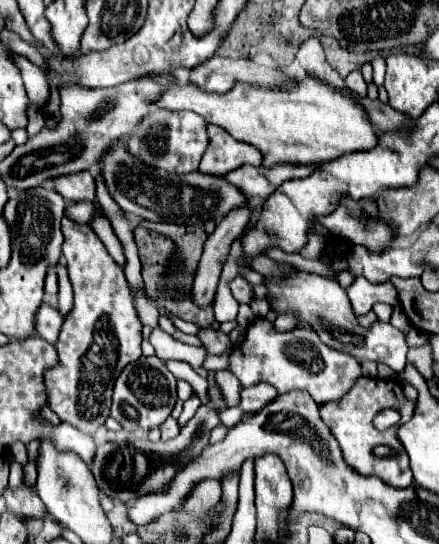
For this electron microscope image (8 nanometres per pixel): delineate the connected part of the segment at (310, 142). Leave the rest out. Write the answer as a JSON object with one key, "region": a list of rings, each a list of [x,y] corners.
{"region":[[[315,76],[295,80],[287,90],[237,82],[225,94],[205,94],[203,90],[193,90],[189,84],[179,86],[173,78],[165,78],[165,94],[161,94],[157,106],[167,110],[191,110],[209,124],[221,126],[235,140],[259,148],[265,166],[277,162],[323,164],[343,154],[371,150],[379,144],[379,132],[369,122],[363,104],[353,100],[345,88],[337,90]]]}

